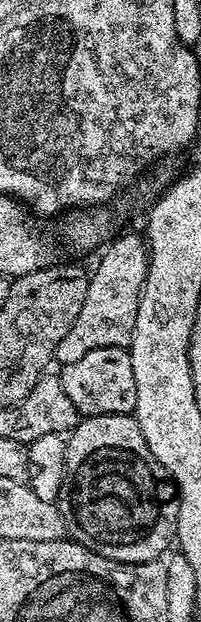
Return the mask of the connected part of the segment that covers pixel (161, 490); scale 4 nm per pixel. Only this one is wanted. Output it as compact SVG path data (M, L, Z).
M131 414L84 417L72 428L65 445L65 477L58 506L67 534L75 542L119 563L159 560L176 537L176 485L150 453Z

